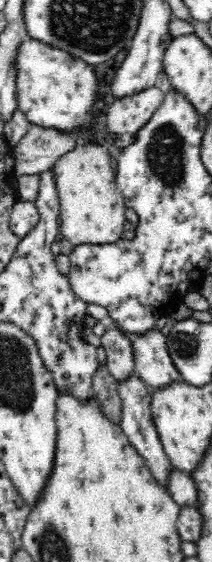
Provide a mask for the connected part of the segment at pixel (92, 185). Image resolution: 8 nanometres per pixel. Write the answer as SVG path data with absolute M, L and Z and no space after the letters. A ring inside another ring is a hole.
M94 141L88 142L87 144L78 145L72 152L62 155L58 159L58 162L54 165L53 169L55 170L57 191L59 192L59 204L60 204L60 231L64 237L76 245L86 245L86 243L92 243L92 245L106 245L106 243L116 243L116 241L122 239L122 229L124 229L124 223L126 223L126 213L124 210L127 208L123 194L119 191L119 188L116 184L116 178L114 170L111 168L110 155L107 145L101 145L94 143Z

